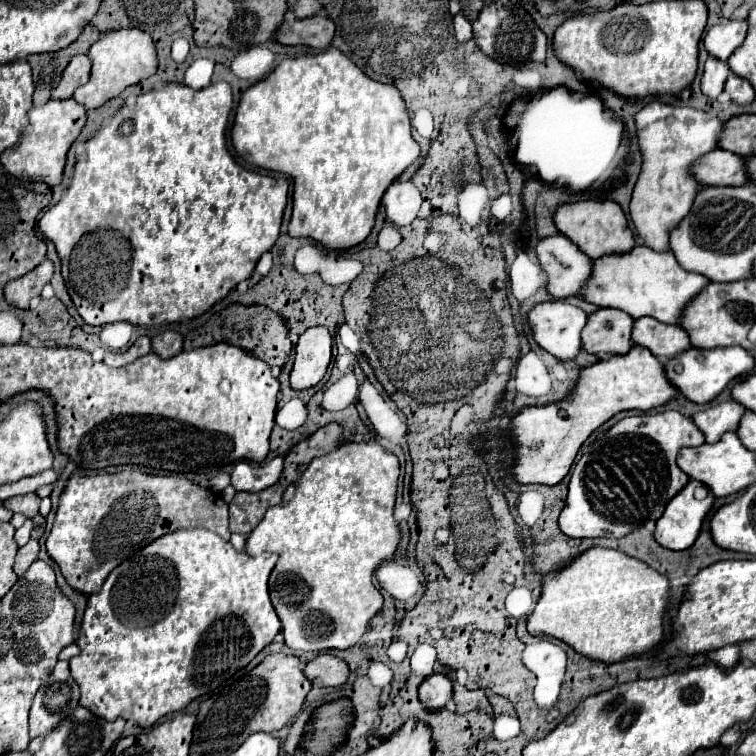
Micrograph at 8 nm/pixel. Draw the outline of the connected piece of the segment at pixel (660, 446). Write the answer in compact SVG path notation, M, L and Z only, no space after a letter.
M667 410L661 414L641 414L619 420L607 432L603 432L601 438L589 444L589 448L577 460L569 482L569 496L559 516L561 532L569 538L623 538L639 524L645 524L647 520L659 520L669 500L677 496L689 482L687 474L677 466L679 450L695 448L703 442L705 436L695 426L695 422L675 410Z

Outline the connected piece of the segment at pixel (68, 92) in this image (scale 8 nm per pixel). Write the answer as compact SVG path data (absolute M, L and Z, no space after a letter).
M75 56L71 58L69 66L65 68L61 82L57 84L57 88L53 90L51 98L55 100L67 100L73 96L75 88L79 88L81 84L85 84L89 80L89 70L91 70L91 62L87 56Z

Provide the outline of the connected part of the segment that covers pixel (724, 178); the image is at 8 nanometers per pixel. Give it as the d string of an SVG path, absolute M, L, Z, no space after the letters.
M713 150L695 166L695 176L705 186L745 186L751 182L745 158L729 150Z

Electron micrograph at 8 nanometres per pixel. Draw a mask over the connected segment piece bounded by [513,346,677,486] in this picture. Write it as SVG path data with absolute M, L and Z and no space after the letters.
M635 346L631 354L613 356L601 360L599 366L583 370L579 386L573 394L561 402L547 406L523 408L513 420L513 432L517 436L517 464L513 474L523 484L559 484L569 472L577 450L587 436L621 410L649 410L667 404L677 394L677 388L665 374L665 364L643 346Z

